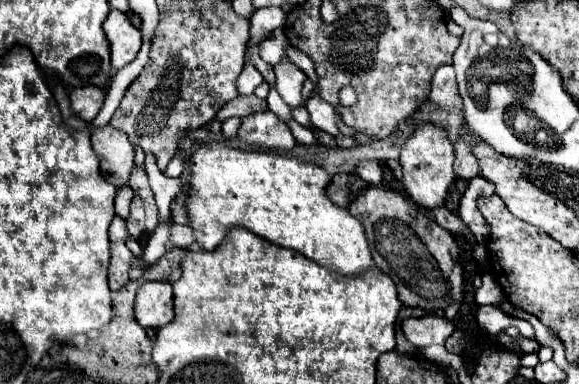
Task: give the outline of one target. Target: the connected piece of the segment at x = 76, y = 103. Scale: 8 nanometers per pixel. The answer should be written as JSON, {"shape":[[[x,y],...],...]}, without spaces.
{"shape":[[[76,88],[70,92],[70,104],[72,112],[82,118],[84,122],[90,122],[96,118],[98,110],[102,108],[106,92],[98,92],[96,88]]]}

